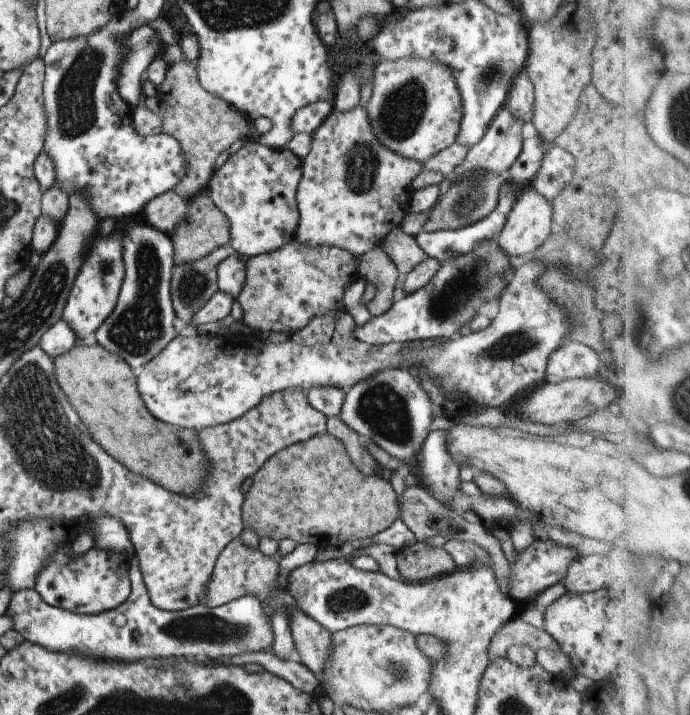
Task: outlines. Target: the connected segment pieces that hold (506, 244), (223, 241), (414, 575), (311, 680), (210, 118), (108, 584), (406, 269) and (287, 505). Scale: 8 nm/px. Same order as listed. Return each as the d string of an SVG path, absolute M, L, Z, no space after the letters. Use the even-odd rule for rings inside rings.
M526 186L513 204L512 210L507 214L505 225L495 239L498 241L501 251L509 257L533 256L538 247L542 246L542 243L551 234L552 220L552 202L547 201L541 193L532 187Z
M200 194L190 202L190 208L187 212L188 220L184 220L177 226L170 235L173 242L175 266L191 263L198 259L204 258L215 248L228 244L230 240L230 223L228 217L213 203L213 200Z
M424 541L402 547L395 556L398 571L408 581L426 582L458 570L454 559L444 547L434 547Z
M270 650L261 651L260 653L246 653L237 657L223 659L222 661L211 661L211 663L232 663L241 665L248 663L261 664L266 671L274 673L276 676L285 678L291 682L298 690L308 693L309 695L319 696L321 693L321 682L319 678L311 671L301 660L283 661L280 660Z
M188 60L169 65L165 80L157 87L157 94L160 102L167 106L162 118L163 132L179 142L187 160L186 176L181 178L174 191L190 200L210 182L215 172L216 158L223 150L245 136L248 140L257 139L255 126L232 105L206 92L199 82L195 64Z
M70 543L54 551L54 558L42 566L33 588L46 604L79 615L97 615L120 606L131 593L129 577L130 559L126 554L107 553L106 549L92 547L84 554L69 557Z
M401 227L390 231L378 246L388 255L388 258L392 259L392 262L395 262L402 278L411 271L411 268L428 258L415 242L415 237L403 232Z
M327 432L274 453L253 477L242 482L240 489L245 499L243 529L239 537L250 548L259 549L260 537L272 537L278 542L283 538L293 538L297 544L309 542L323 549L329 545L370 539L378 532L390 528L399 517L397 495L391 484L377 471L372 475L364 475L352 463L344 443Z

